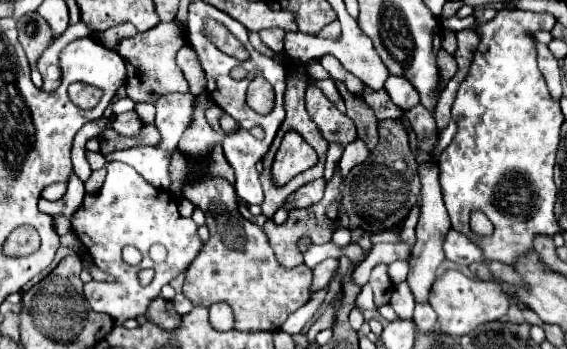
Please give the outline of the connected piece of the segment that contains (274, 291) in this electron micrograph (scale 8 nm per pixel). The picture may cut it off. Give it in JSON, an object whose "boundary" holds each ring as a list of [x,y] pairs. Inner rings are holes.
{"boundary":[[[204,177],[204,181],[186,179],[180,197],[206,213],[206,225],[210,229],[210,239],[186,271],[182,293],[194,305],[210,307],[212,303],[226,301],[234,311],[234,329],[238,331],[278,331],[286,317],[310,299],[312,269],[304,263],[294,269],[278,265],[264,229],[238,213],[234,187],[224,177]]]}

